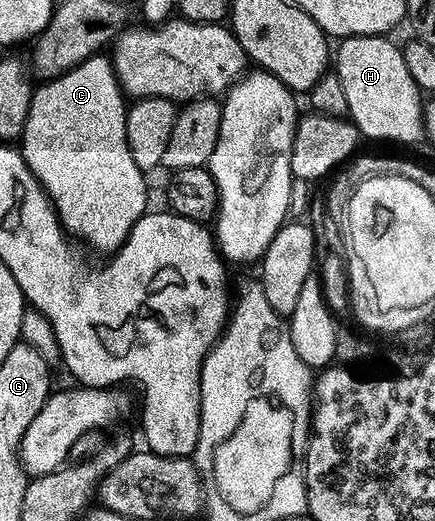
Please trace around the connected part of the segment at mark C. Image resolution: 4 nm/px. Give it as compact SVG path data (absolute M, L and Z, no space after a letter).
M103 54L90 56L76 68L70 68L54 80L40 83L32 91L29 118L21 137L23 160L51 199L64 232L68 237L76 241L84 240L89 247L106 254L118 252L135 223L149 208L148 177L137 166L137 162L133 162L133 154L129 154L129 142L125 134L128 105L123 104L123 100L125 93L119 86L110 59Z

